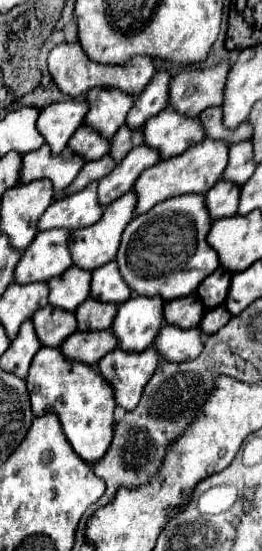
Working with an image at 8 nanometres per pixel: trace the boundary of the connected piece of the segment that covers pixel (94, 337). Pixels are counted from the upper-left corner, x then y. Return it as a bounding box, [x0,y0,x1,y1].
[61,331,113,365]

